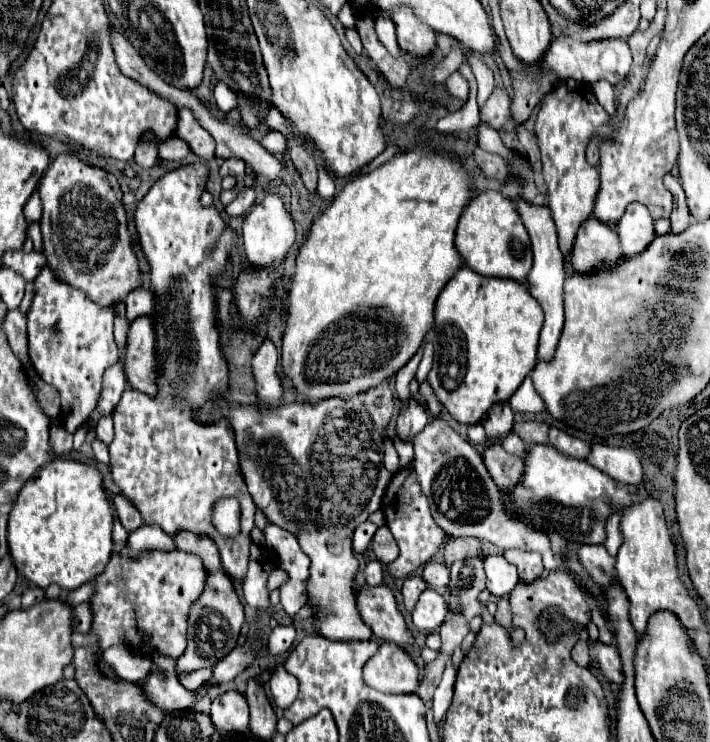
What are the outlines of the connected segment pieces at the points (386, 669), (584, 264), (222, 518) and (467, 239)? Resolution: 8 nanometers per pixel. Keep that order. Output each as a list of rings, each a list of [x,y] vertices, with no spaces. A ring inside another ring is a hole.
[[[382,642],[364,666],[364,680],[380,692],[410,694],[418,688],[418,668],[404,648]]]
[[[590,216],[590,220],[584,220],[582,228],[578,228],[574,248],[570,250],[568,270],[572,268],[574,272],[590,272],[602,262],[614,264],[622,256],[624,254],[620,250],[616,230],[610,230],[608,224],[602,224],[598,218]]]
[[[234,498],[218,500],[212,508],[212,524],[222,536],[240,536],[240,504]]]
[[[494,190],[480,192],[466,204],[456,228],[456,250],[462,262],[482,276],[526,280],[532,266],[530,238],[526,236],[526,228],[516,208],[508,198]]]

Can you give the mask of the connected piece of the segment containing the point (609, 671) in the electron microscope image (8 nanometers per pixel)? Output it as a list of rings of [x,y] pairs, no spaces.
[[[586,638],[584,640],[586,648],[588,648],[588,654],[592,660],[598,660],[598,666],[600,666],[600,672],[610,680],[610,682],[616,682],[620,684],[622,682],[622,662],[618,658],[618,650],[614,648],[614,644],[602,644],[600,640],[590,640]]]

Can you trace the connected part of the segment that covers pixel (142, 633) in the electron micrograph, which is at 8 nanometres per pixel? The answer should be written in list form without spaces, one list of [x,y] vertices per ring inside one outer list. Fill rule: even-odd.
[[[124,546],[120,552],[112,552],[112,558],[102,572],[94,580],[94,594],[90,598],[90,610],[92,610],[92,632],[98,640],[100,650],[108,650],[112,646],[126,646],[134,652],[144,652],[146,656],[170,656],[178,658],[186,650],[186,616],[190,604],[200,596],[204,588],[204,568],[202,560],[198,556],[186,554],[186,552],[160,552],[150,550],[142,552],[138,558],[132,558],[128,554],[128,546]]]

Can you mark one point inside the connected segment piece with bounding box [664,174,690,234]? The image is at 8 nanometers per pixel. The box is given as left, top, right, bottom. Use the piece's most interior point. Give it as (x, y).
(680, 218)

